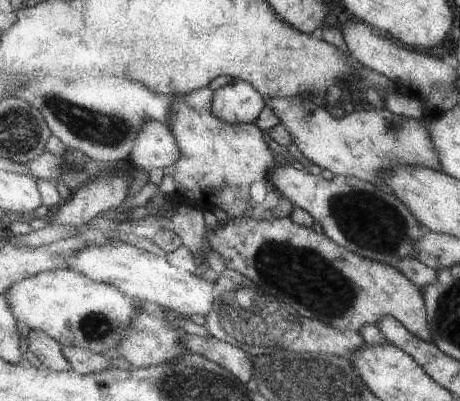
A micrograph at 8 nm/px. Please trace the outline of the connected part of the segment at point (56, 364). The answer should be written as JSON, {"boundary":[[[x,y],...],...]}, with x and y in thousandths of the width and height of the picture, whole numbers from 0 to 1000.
{"boundary":[[[72,823],[65,830],[65,868],[89,900],[93,913],[115,925],[137,928],[161,923],[159,905],[141,885],[137,860],[93,825]]]}

